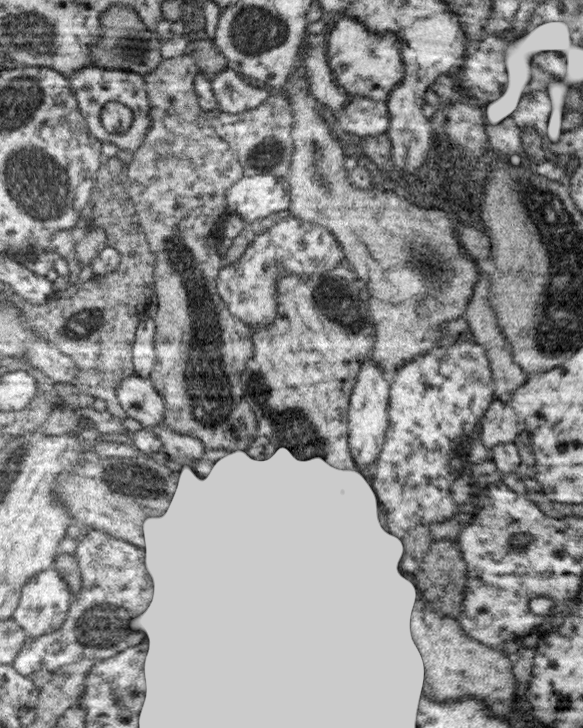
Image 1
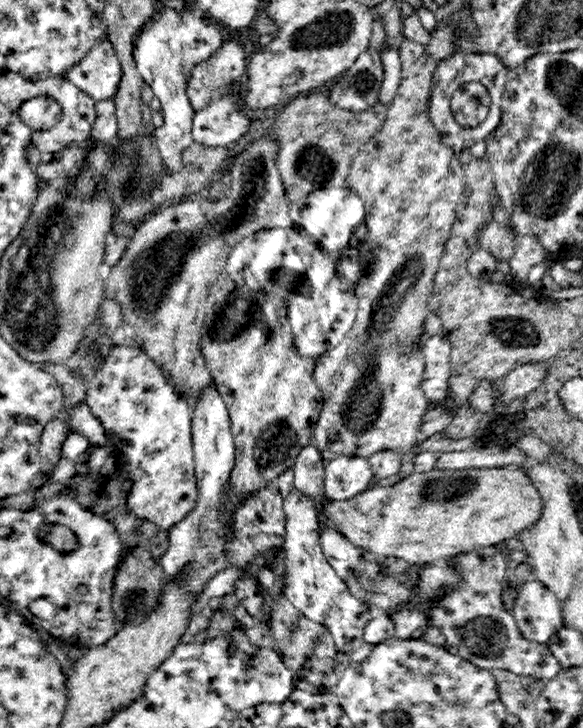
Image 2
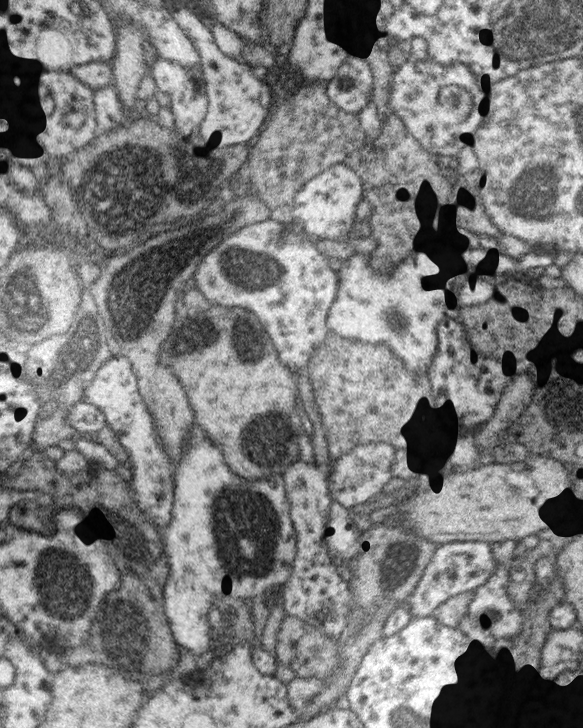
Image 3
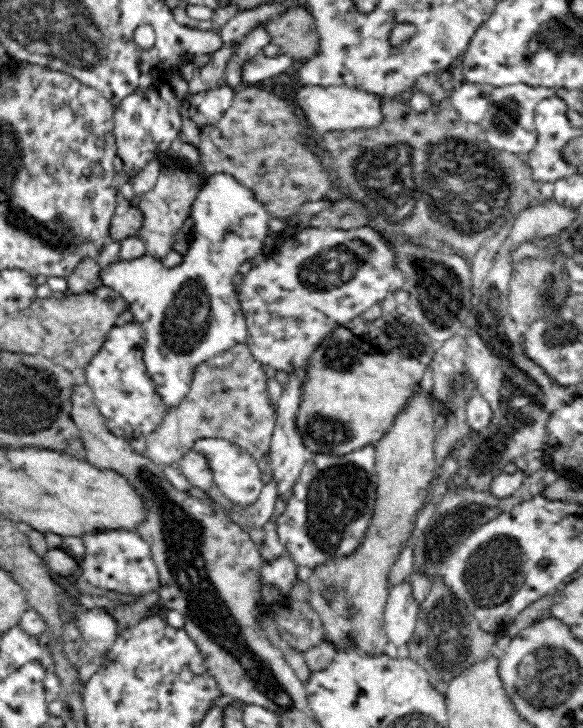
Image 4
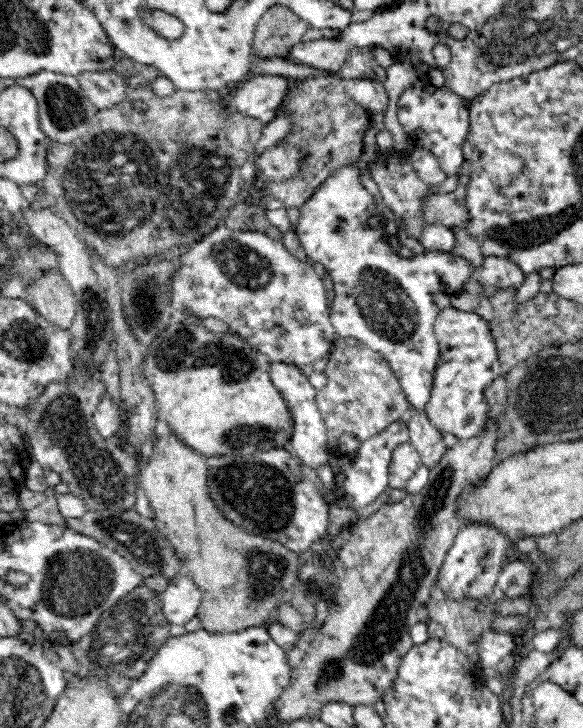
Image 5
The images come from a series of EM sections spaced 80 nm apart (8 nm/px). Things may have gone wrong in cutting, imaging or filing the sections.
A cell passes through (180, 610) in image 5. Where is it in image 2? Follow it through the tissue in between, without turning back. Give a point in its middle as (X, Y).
(200, 548)

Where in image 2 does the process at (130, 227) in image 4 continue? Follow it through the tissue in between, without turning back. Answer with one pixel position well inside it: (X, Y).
(500, 241)

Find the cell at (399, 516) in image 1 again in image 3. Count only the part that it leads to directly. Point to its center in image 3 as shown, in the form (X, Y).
(113, 391)

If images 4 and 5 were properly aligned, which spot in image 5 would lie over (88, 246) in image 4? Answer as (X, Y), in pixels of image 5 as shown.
(502, 236)

